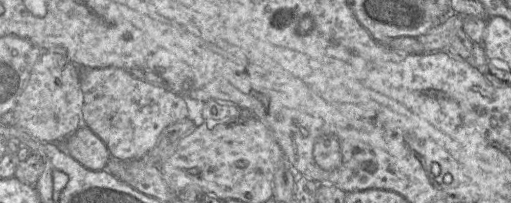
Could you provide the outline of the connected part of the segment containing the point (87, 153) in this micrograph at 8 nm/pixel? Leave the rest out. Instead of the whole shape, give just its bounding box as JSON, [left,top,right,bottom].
[64,126,111,170]

